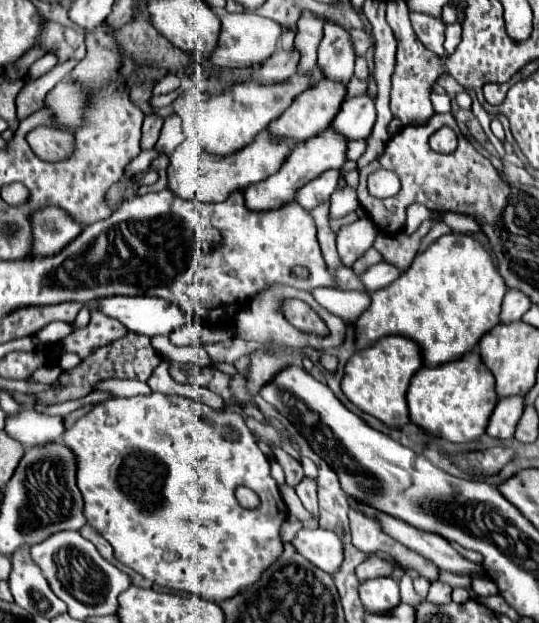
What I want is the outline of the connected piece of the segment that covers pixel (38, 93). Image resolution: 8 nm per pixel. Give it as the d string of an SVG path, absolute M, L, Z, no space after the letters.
M72 59L64 62L64 64L56 64L48 74L40 76L36 80L28 80L24 84L24 88L20 90L20 94L16 96L16 116L18 116L18 120L40 110L48 90L52 90L52 86L56 86L64 76L68 76L77 63L78 60Z

